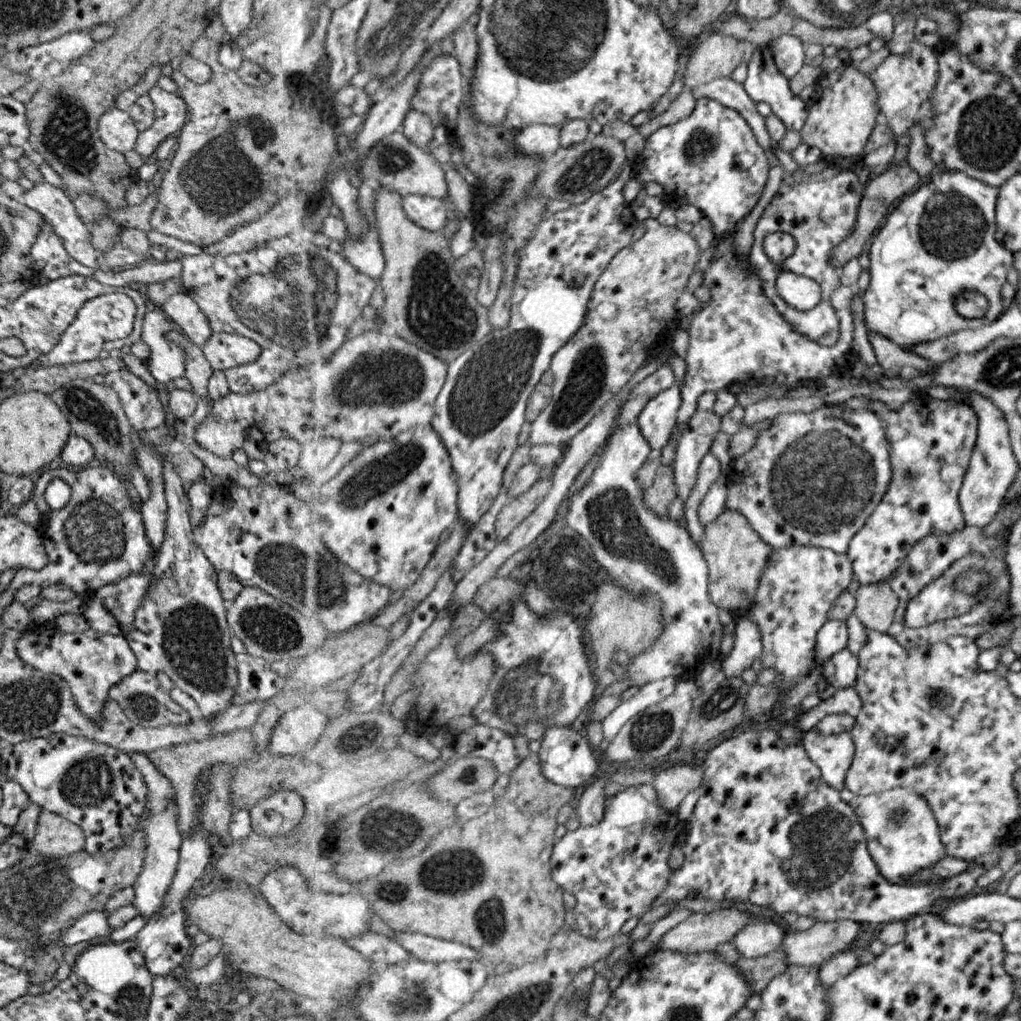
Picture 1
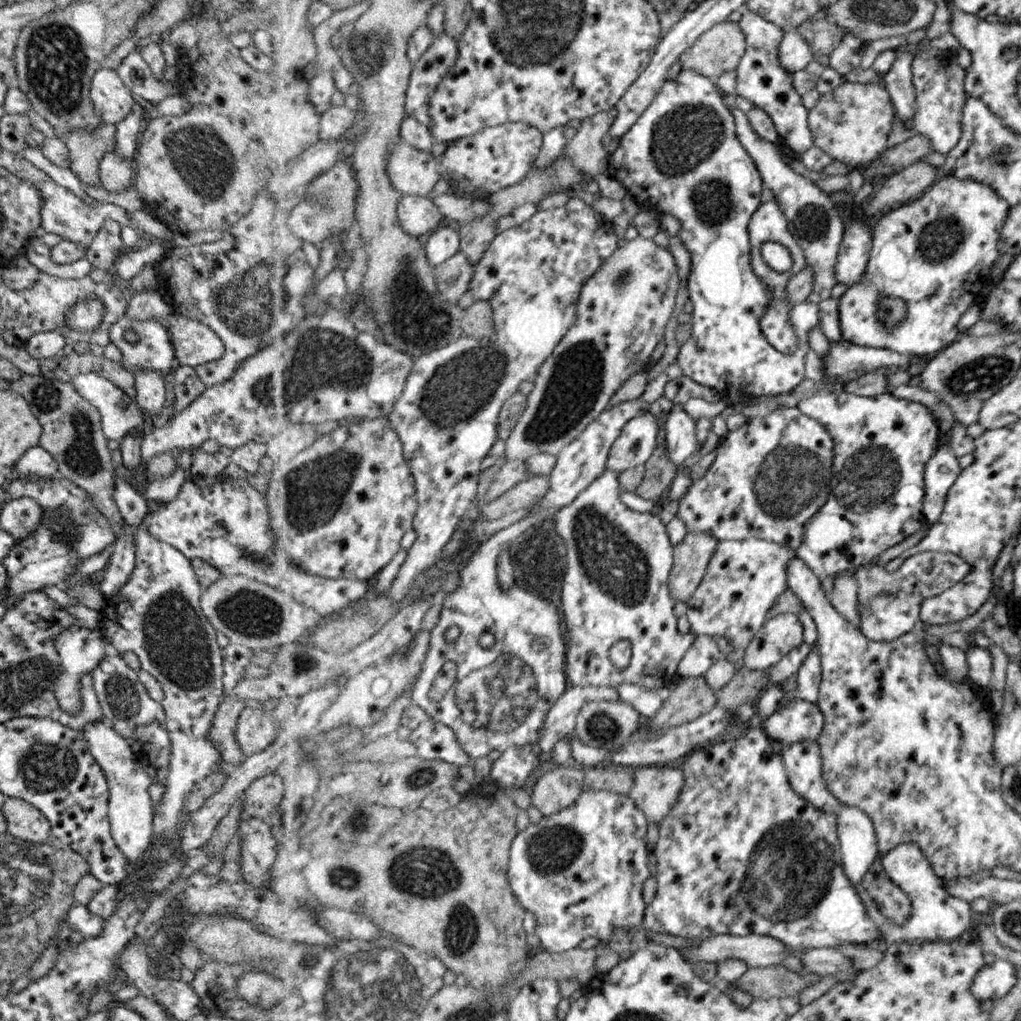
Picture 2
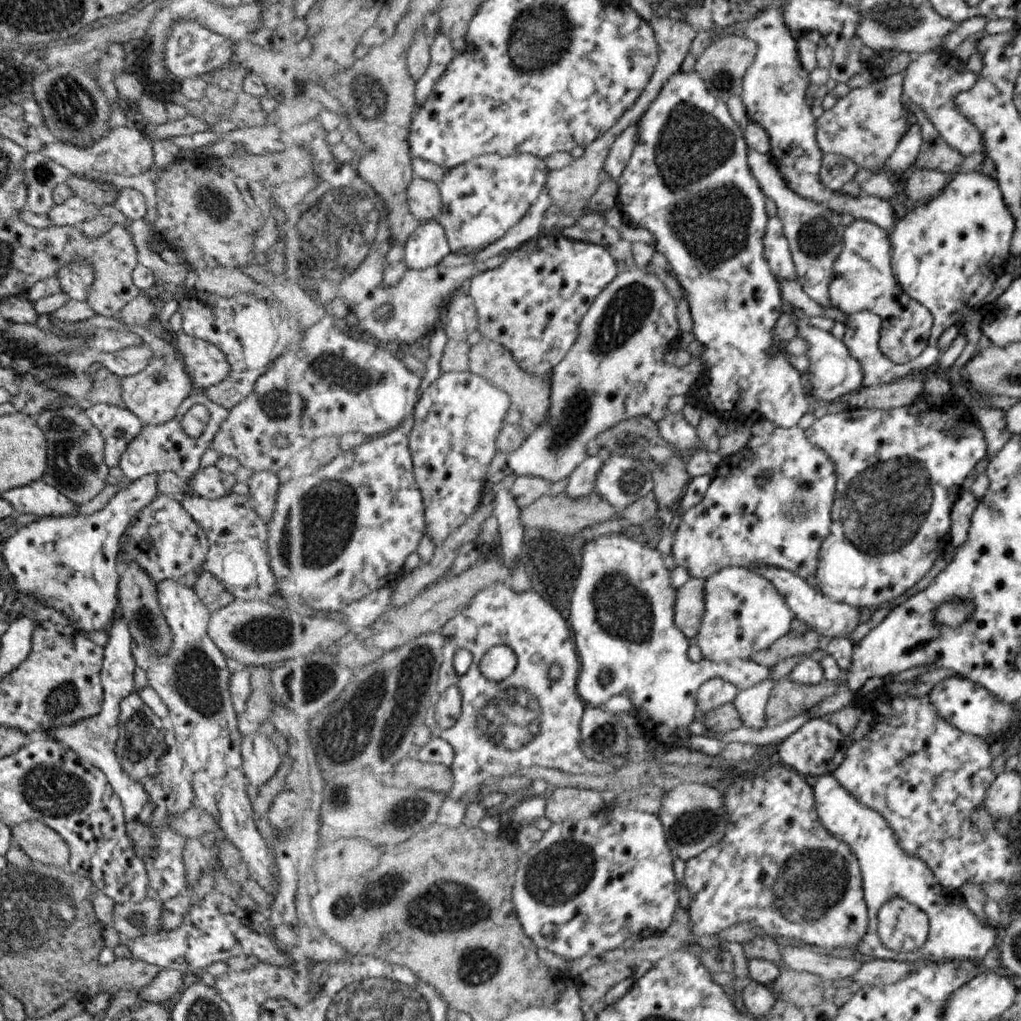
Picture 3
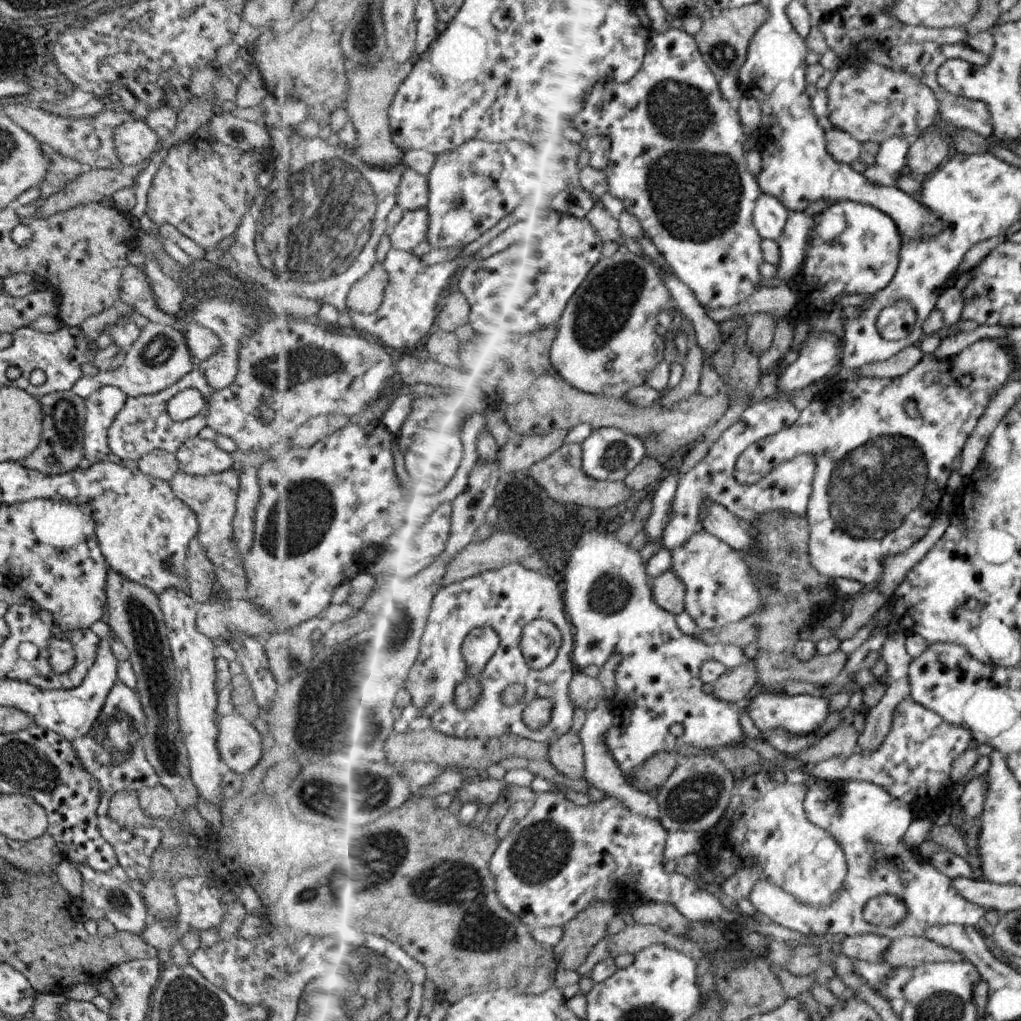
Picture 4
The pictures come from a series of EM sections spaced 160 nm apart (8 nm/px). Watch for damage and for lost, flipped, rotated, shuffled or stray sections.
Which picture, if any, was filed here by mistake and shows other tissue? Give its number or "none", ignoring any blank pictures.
none

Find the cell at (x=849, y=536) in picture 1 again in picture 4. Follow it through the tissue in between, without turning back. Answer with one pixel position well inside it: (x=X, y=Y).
(x=788, y=489)

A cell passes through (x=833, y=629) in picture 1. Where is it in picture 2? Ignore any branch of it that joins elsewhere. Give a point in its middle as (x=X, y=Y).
(x=779, y=636)

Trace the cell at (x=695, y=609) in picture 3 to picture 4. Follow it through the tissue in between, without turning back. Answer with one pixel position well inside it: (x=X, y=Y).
(x=669, y=591)

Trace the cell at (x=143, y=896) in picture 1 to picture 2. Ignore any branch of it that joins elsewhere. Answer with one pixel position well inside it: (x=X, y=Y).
(x=130, y=815)

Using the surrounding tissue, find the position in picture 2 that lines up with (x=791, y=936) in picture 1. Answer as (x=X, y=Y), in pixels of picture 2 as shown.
(x=762, y=963)

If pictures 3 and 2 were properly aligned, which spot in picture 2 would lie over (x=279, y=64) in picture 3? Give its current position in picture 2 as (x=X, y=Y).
(x=272, y=27)

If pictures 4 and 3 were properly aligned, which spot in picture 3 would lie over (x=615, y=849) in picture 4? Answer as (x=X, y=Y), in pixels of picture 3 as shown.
(x=629, y=876)

